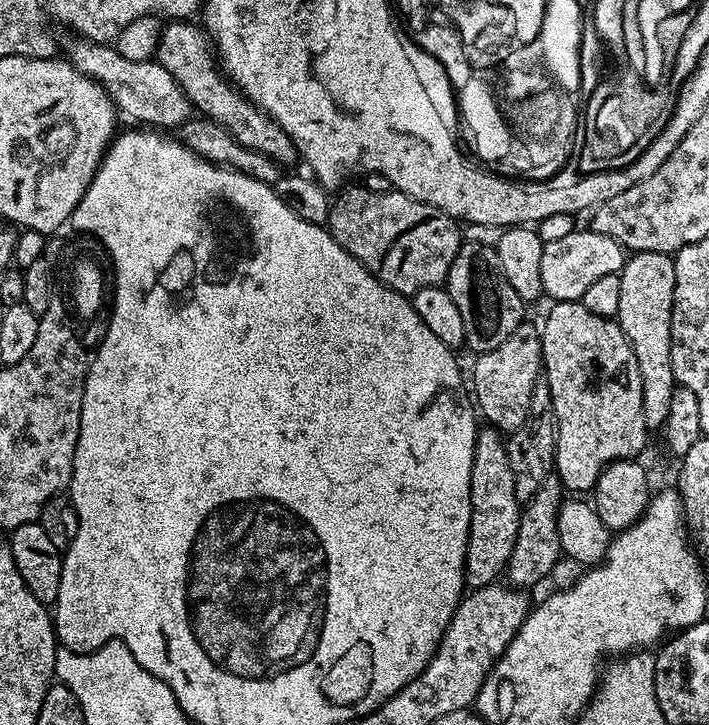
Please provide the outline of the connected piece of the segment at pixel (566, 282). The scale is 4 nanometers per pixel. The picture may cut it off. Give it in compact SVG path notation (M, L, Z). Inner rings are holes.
M577 230L566 234L566 238L557 240L549 239L542 250L540 262L540 286L545 297L549 296L549 301L559 302L562 300L583 301L586 290L598 282L598 278L611 276L619 273L626 263L626 252L617 240L606 234L598 234L591 230Z

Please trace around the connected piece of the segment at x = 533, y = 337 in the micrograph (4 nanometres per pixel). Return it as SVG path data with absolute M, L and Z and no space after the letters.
M525 322L502 342L492 352L482 352L475 357L476 365L472 368L472 388L476 391L476 404L480 407L480 412L485 416L487 423L491 427L504 434L511 434L516 429L521 428L530 416L530 402L532 401L532 392L542 380L542 369L544 367L544 355L542 354L542 342L540 341L541 329L536 328L531 322Z

